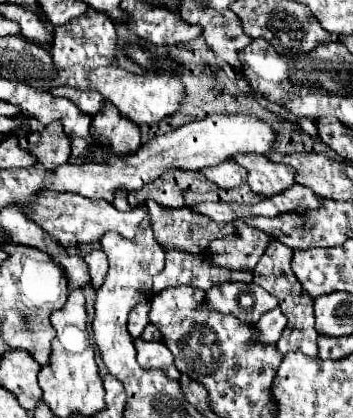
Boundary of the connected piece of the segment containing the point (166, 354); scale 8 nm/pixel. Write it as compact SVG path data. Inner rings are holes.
M137 338L135 348L137 360L143 368L161 368L171 380L179 378L179 370L173 366L173 354L167 350L163 342L145 342Z

